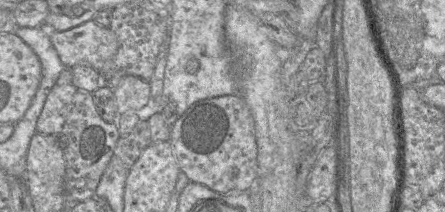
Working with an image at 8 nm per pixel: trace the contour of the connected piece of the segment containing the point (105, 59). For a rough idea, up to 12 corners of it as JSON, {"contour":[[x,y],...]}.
{"contour":[[92,19],[48,30],[63,65],[98,72],[118,51],[115,33]]}

